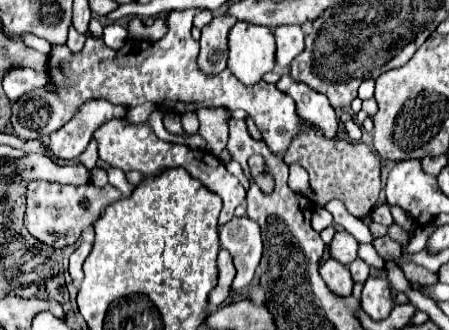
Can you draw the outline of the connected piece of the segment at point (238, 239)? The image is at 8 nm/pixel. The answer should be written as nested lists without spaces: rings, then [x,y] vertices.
[[[247,216],[233,218],[221,228],[219,236],[221,236],[221,246],[229,250],[229,254],[233,256],[233,264],[237,268],[233,290],[241,290],[249,286],[261,260],[263,242],[261,242],[259,224],[255,224]]]

